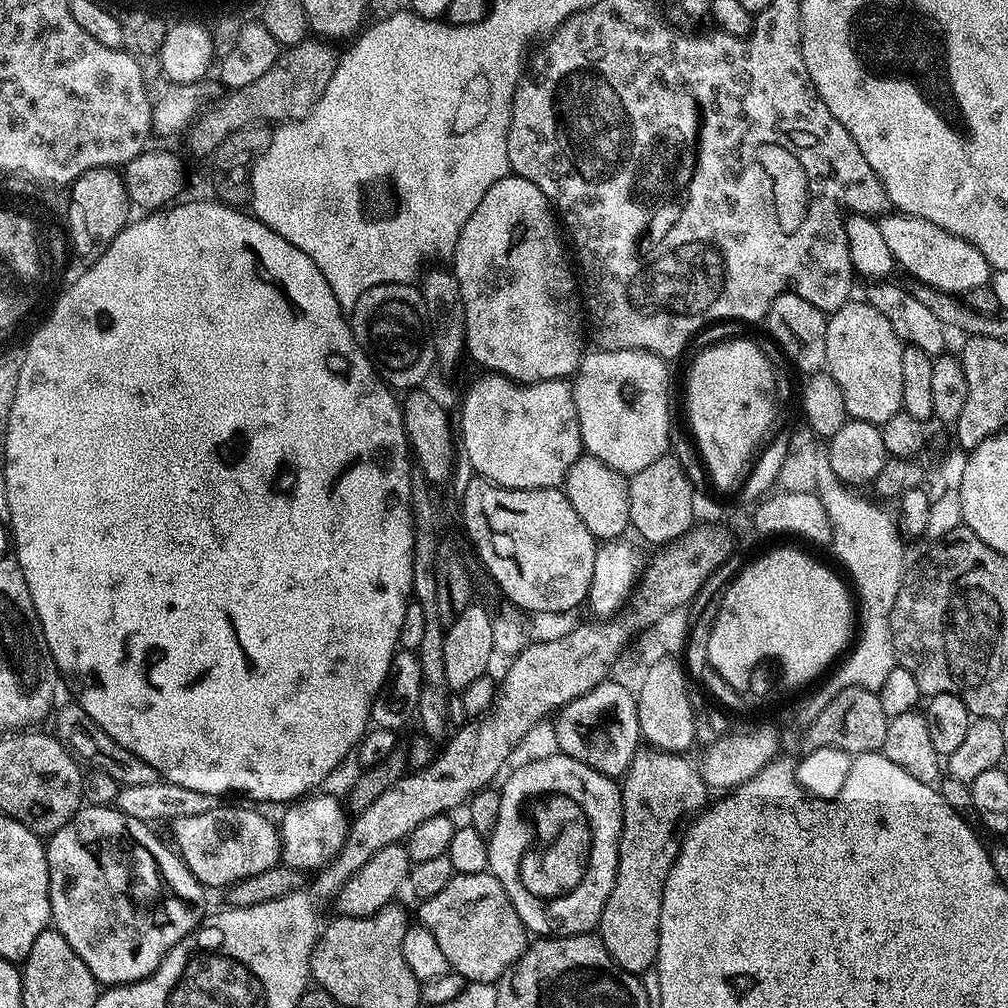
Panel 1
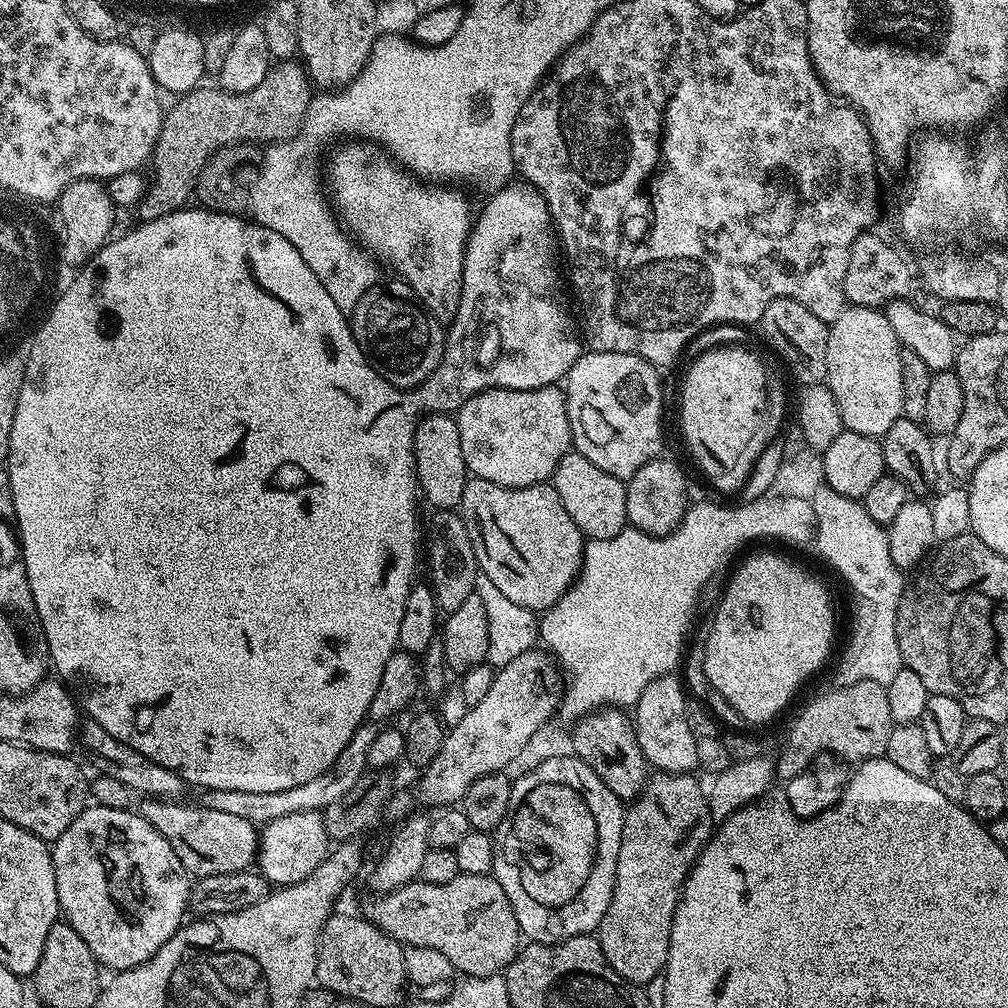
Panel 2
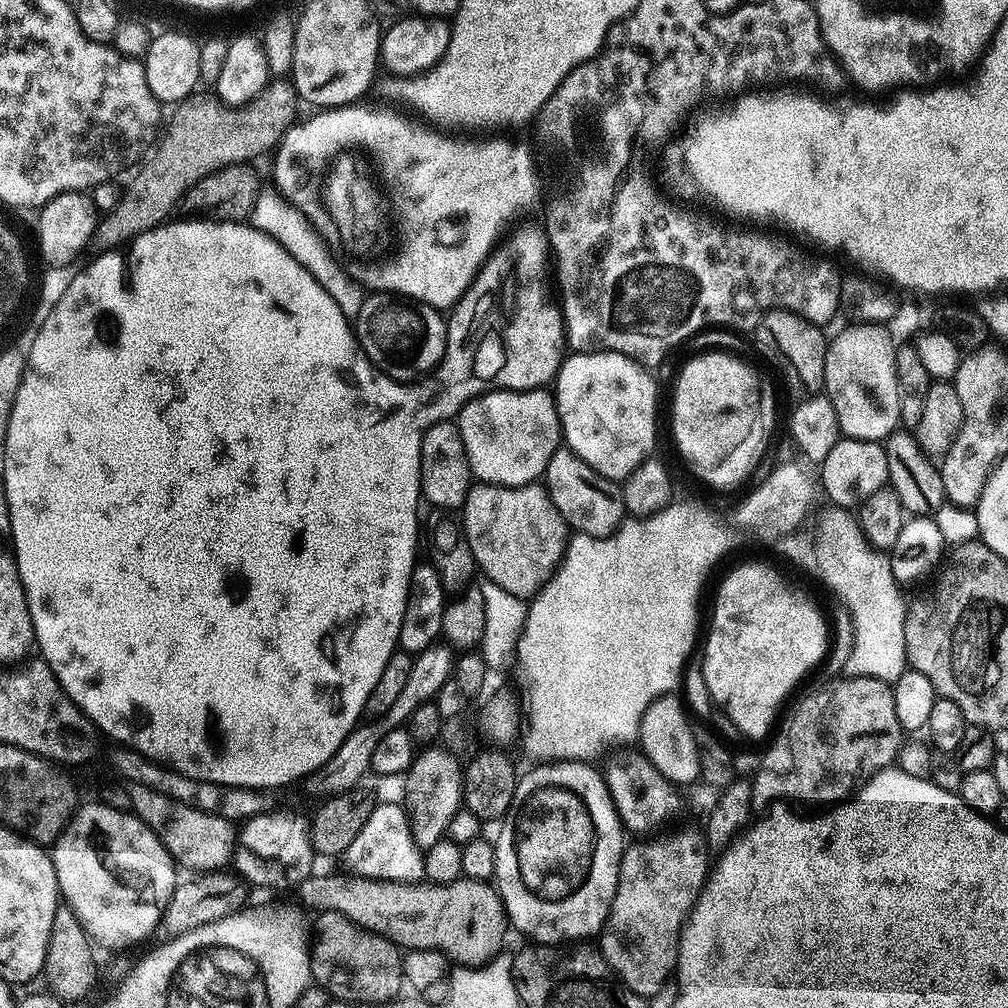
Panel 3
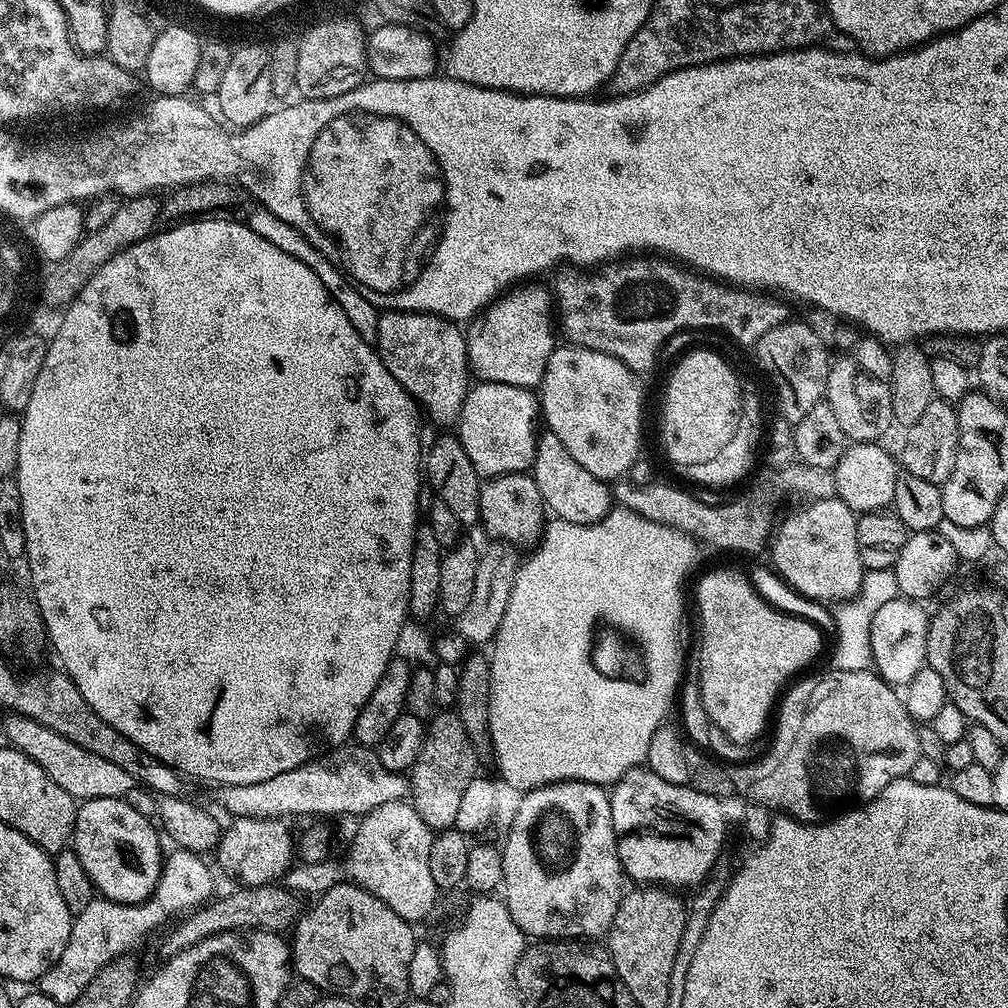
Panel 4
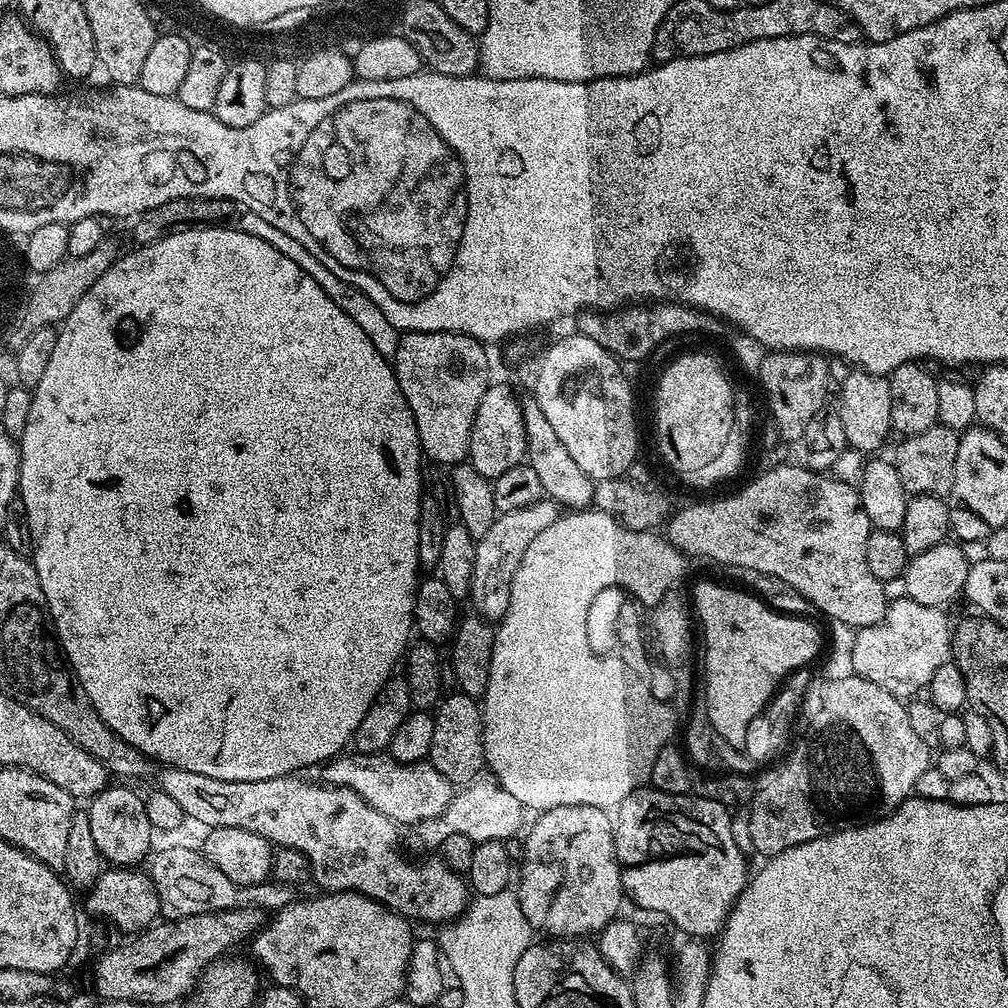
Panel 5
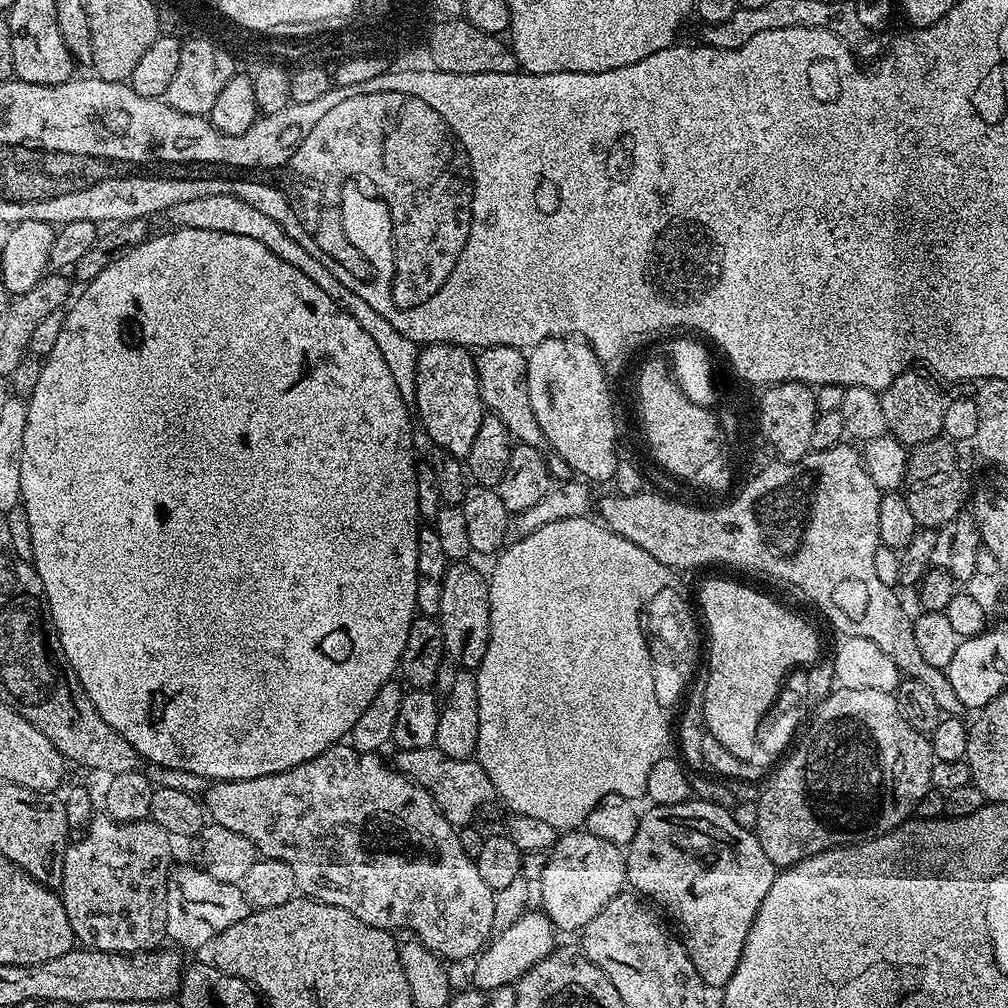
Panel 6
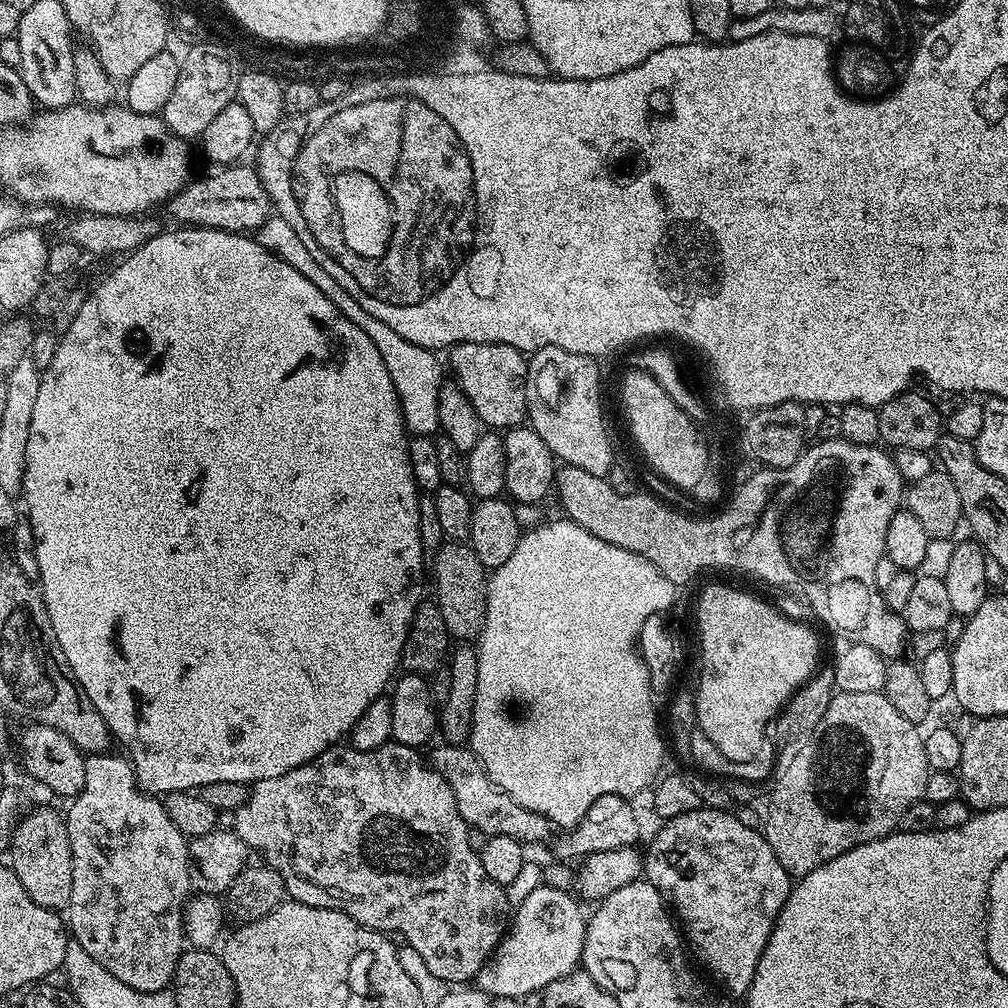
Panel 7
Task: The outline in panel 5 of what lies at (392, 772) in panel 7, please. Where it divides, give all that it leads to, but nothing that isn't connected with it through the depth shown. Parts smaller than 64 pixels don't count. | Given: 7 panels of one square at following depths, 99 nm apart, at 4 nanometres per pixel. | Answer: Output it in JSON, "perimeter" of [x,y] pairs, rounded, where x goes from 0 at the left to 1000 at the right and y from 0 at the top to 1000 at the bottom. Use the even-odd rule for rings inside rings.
{"perimeter":[[[160,761],[158,785],[169,788],[169,792],[174,792],[177,800],[181,800],[184,811],[188,814],[195,813],[196,816],[202,817],[203,822],[207,821],[239,821],[240,823],[248,823],[250,827],[260,827],[260,831],[264,831],[266,836],[273,839],[275,842],[291,841],[300,845],[308,858],[308,869],[312,874],[313,872],[314,882],[326,885],[357,885],[360,889],[365,889],[369,893],[373,893],[377,897],[382,897],[384,901],[388,901],[397,906],[398,909],[406,914],[414,915],[413,913],[422,913],[425,917],[433,917],[432,919],[439,918],[441,915],[451,914],[455,912],[461,905],[462,900],[466,896],[466,878],[457,866],[452,865],[443,857],[439,851],[434,853],[421,853],[418,857],[412,857],[409,853],[404,853],[397,846],[397,841],[393,836],[396,835],[397,829],[393,826],[395,822],[394,814],[388,813],[385,810],[380,810],[371,800],[367,800],[357,791],[354,786],[326,778],[324,776],[316,776],[313,778],[310,774],[301,774],[301,769],[287,768],[277,770],[276,772],[268,772],[267,774],[217,774],[216,772],[204,772],[204,768],[192,768],[188,764],[181,764],[180,762]]]}

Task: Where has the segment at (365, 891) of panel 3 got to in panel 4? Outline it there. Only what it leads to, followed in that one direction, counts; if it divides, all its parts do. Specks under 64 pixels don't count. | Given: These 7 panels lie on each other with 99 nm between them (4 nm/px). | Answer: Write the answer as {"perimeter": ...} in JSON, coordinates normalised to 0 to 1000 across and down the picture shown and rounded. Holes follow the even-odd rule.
{"perimeter":[[[277,876],[261,877],[255,881],[238,879],[235,882],[235,885],[230,885],[227,889],[220,890],[219,893],[211,892],[180,912],[178,914],[180,917],[163,933],[164,945],[162,947],[168,950],[177,944],[183,944],[204,931],[215,929],[221,925],[257,923],[282,927],[293,921],[295,913],[300,908],[299,890]]]}

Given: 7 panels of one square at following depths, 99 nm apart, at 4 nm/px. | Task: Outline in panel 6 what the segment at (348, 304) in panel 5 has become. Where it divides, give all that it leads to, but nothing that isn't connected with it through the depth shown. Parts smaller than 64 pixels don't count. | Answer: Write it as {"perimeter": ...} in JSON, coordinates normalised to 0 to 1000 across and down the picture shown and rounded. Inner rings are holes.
{"perimeter":[[[212,192],[211,194],[192,196],[188,200],[173,200],[173,204],[165,204],[165,208],[156,210],[153,218],[154,221],[159,221],[158,225],[163,228],[195,226],[196,228],[216,228],[224,232],[240,232],[240,236],[252,236],[252,240],[260,240],[260,244],[264,244],[264,248],[276,252],[276,256],[280,256],[280,260],[288,260],[288,264],[300,268],[300,272],[304,272],[304,276],[308,276],[308,280],[319,284],[319,288],[323,288],[323,292],[327,292],[330,300],[343,312],[347,312],[347,315],[351,315],[351,319],[355,319],[355,323],[359,323],[359,327],[363,327],[363,331],[367,331],[367,335],[375,342],[375,348],[379,350],[387,372],[395,383],[395,391],[399,391],[399,395],[405,402],[412,402],[413,368],[417,354],[417,345],[414,341],[407,335],[403,335],[403,331],[395,331],[395,327],[391,327],[391,323],[387,323],[387,319],[383,319],[383,315],[379,312],[375,312],[375,308],[371,308],[366,302],[359,300],[359,296],[355,296],[355,292],[351,292],[351,288],[343,288],[343,284],[339,284],[339,280],[335,280],[335,276],[331,276],[331,272],[327,272],[327,268],[323,268],[323,264],[319,264],[319,260],[314,260],[311,254],[304,252],[304,248],[300,248],[300,244],[296,244],[296,240],[292,240],[292,236],[288,236],[288,232],[284,232],[284,228],[280,228],[280,224],[276,224],[276,220],[272,220],[272,216],[264,216],[264,212],[260,212],[260,208],[252,208],[252,204],[248,204],[248,200],[240,200],[240,196]]]}

